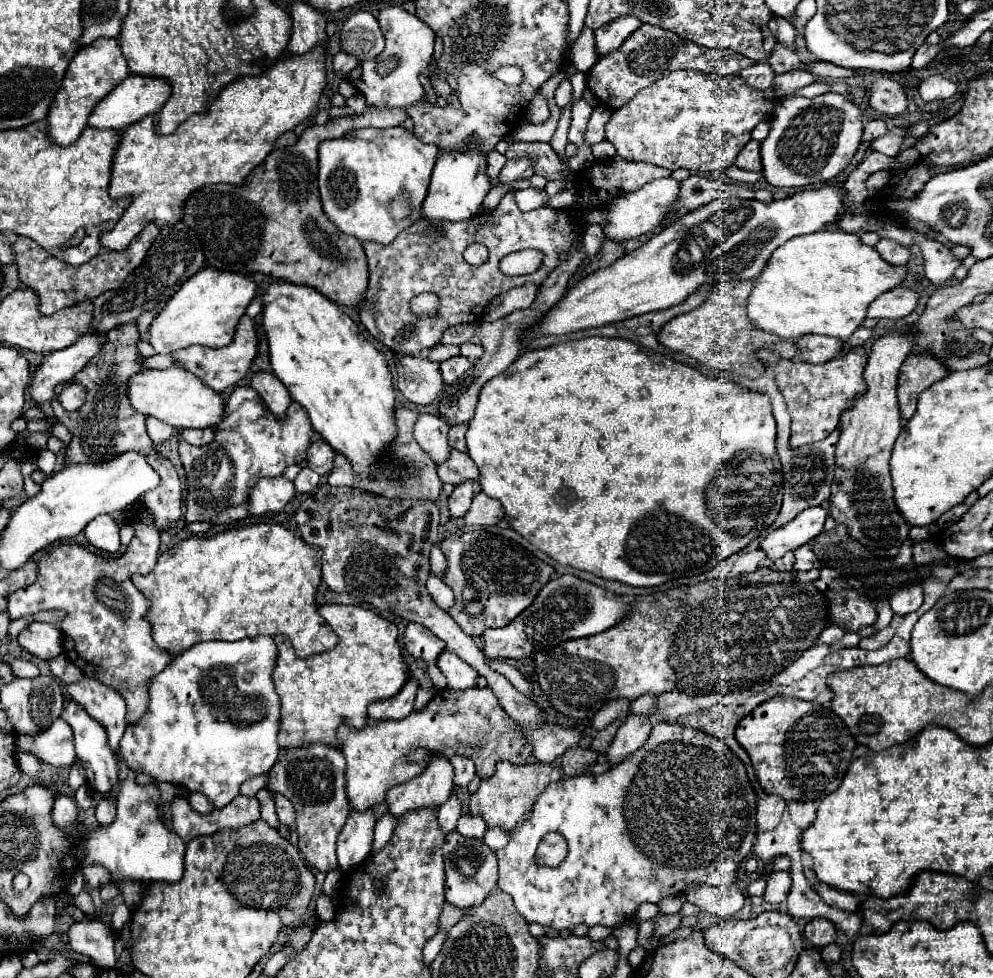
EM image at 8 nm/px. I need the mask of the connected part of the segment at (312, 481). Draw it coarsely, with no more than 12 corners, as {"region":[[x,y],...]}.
{"region":[[310,468],[294,480],[298,492],[312,492],[320,484],[320,476]]}

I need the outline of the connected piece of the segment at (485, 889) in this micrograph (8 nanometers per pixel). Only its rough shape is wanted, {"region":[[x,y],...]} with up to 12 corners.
{"region":[[446,834],[446,900],[480,906],[496,886],[496,854]]}

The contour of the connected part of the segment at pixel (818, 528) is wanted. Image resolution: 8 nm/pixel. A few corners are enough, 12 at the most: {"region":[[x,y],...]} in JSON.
{"region":[[810,506],[770,532],[760,548],[772,560],[814,540],[828,510]]}

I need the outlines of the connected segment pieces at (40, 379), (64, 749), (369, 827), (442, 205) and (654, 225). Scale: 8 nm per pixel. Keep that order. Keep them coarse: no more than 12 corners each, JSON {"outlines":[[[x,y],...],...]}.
{"outlines":[[[90,330],[66,350],[48,354],[30,396],[52,400],[102,350],[106,334]],[[58,718],[36,738],[18,738],[52,766],[76,762],[68,722]],[[350,812],[338,834],[342,870],[364,862],[372,850],[376,816]],[[444,154],[422,212],[424,236],[478,214],[486,156]],[[660,178],[618,198],[606,238],[630,240],[660,230],[680,182]]]}

